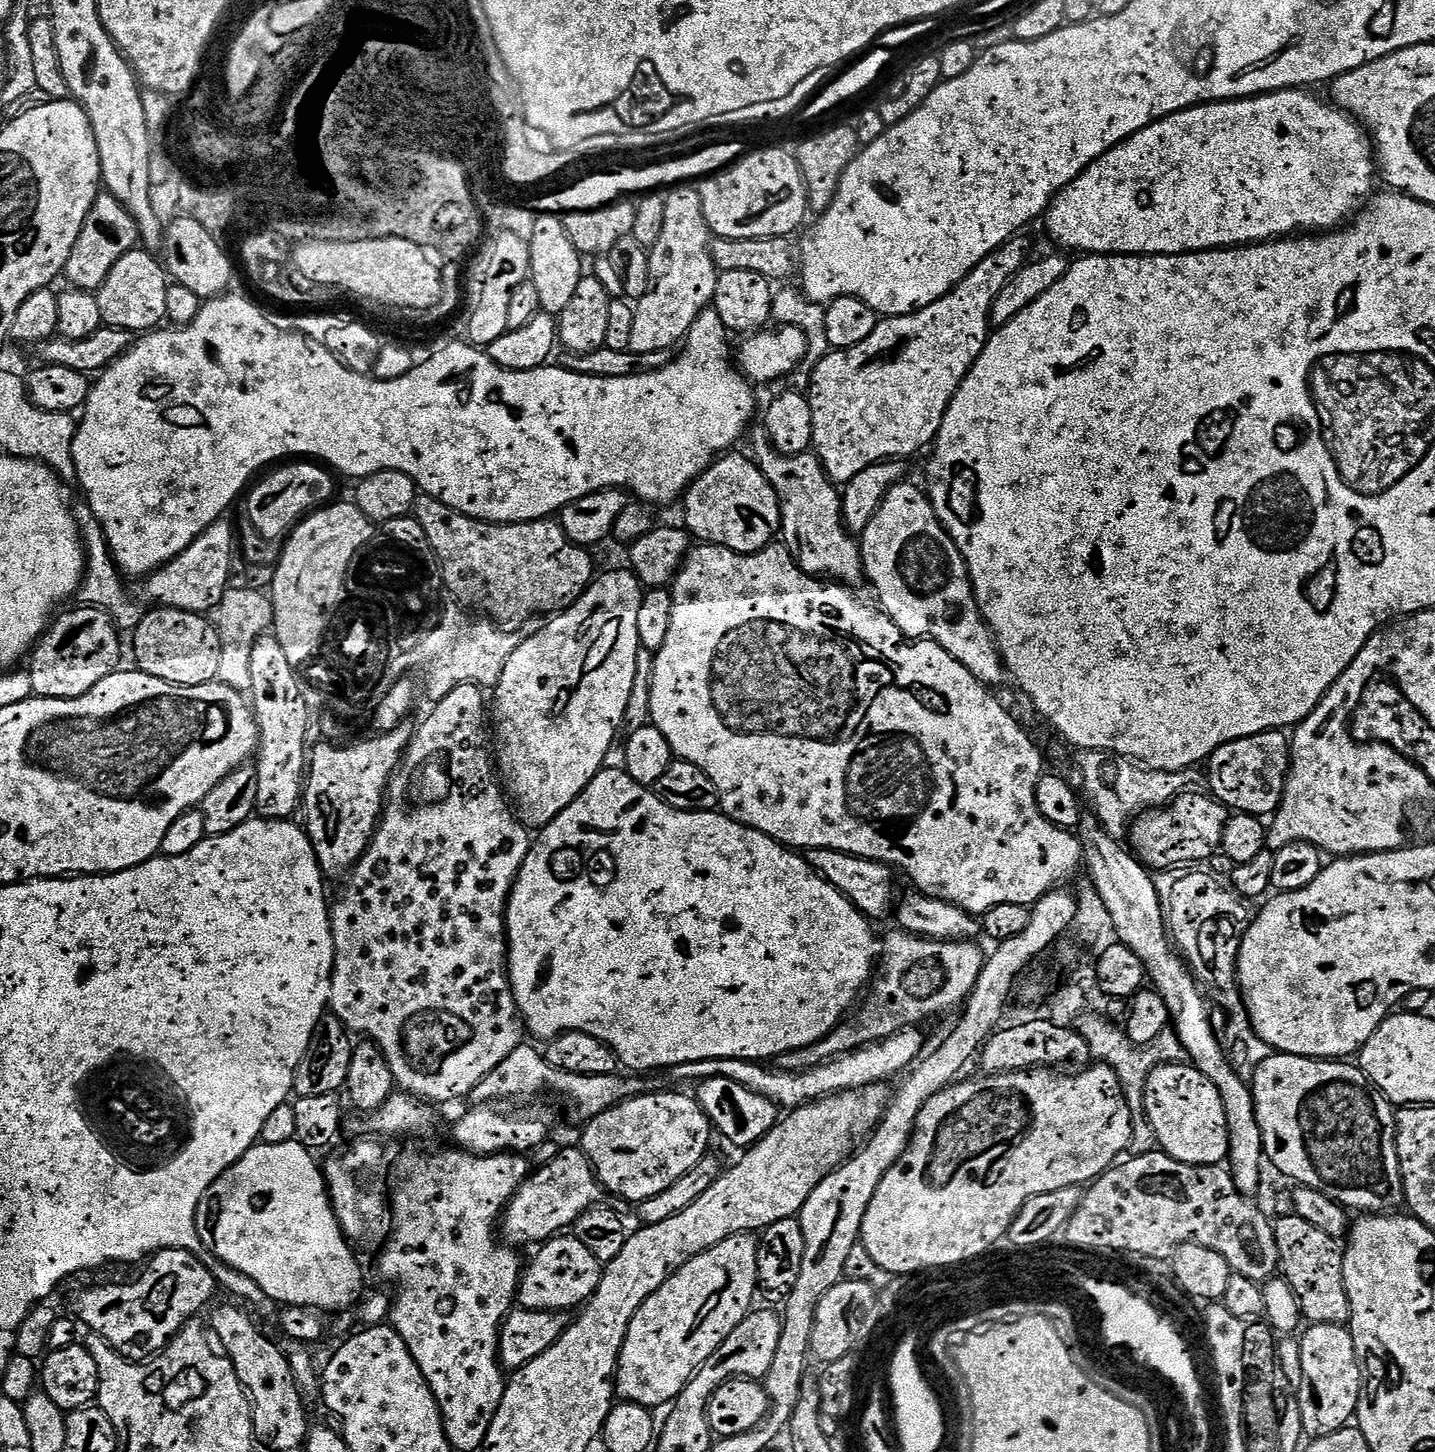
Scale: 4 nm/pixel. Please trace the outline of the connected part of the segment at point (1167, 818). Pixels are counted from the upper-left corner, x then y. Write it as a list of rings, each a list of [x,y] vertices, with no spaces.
[[[1185,790],[1170,800],[1166,805],[1159,808],[1149,808],[1140,812],[1131,823],[1130,848],[1137,860],[1149,870],[1179,869],[1180,864],[1196,866],[1199,860],[1211,861],[1214,853],[1219,849],[1222,842],[1222,834],[1226,830],[1226,822],[1230,815],[1229,809],[1225,808],[1215,796],[1205,794],[1198,790]]]

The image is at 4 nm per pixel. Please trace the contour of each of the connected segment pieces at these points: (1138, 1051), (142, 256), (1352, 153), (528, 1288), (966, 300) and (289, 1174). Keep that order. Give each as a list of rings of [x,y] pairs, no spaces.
[[[1094,1014],[1090,1018],[1088,1029],[1081,1031],[1081,1036],[1090,1046],[1092,1057],[1099,1063],[1104,1063],[1118,1074],[1118,1080],[1122,1086],[1127,1105],[1132,1112],[1132,1146],[1131,1153],[1135,1156],[1155,1151],[1157,1147],[1156,1136],[1153,1128],[1149,1126],[1148,1118],[1144,1113],[1144,1098],[1146,1082],[1152,1070],[1162,1064],[1185,1063],[1188,1054],[1182,1046],[1182,1042],[1177,1038],[1174,1028],[1164,1028],[1154,1042],[1144,1047],[1136,1046],[1128,1037],[1127,1031],[1123,1027],[1118,1028],[1114,1023]]]
[[[137,246],[118,262],[114,262],[114,270],[106,274],[106,282],[102,282],[98,298],[98,310],[102,310],[104,324],[109,328],[121,328],[133,334],[147,334],[159,329],[167,321],[166,294],[170,277],[161,261],[156,260],[151,251]]]
[[[1283,88],[1281,92],[1266,92],[1262,96],[1246,96],[1242,100],[1218,100],[1210,104],[1196,104],[1192,108],[1170,114],[1166,118],[1162,118],[1158,122],[1146,126],[1141,132],[1134,134],[1129,140],[1123,140],[1121,144],[1114,146],[1106,154],[1102,154],[1102,158],[1095,160],[1089,168],[1082,170],[1082,174],[1078,174],[1078,178],[1074,178],[1074,182],[1070,182],[1070,186],[1066,186],[1053,198],[1052,203],[1048,205],[1048,210],[1043,217],[1042,224],[1048,227],[1048,232],[1052,235],[1054,243],[1061,244],[1064,248],[1077,248],[1077,253],[1080,254],[1095,254],[1098,256],[1181,256],[1187,252],[1210,252],[1213,248],[1239,248],[1250,244],[1262,244],[1270,240],[1291,237],[1293,233],[1323,234],[1329,230],[1339,229],[1341,226],[1347,225],[1365,207],[1366,201],[1373,195],[1374,189],[1372,189],[1372,183],[1378,180],[1378,165],[1374,159],[1373,143],[1370,141],[1364,126],[1356,117],[1349,115],[1348,112],[1341,108],[1337,108],[1325,99],[1325,97],[1324,101],[1322,97],[1315,96],[1312,92],[1315,91],[1305,90],[1303,88]]]
[[[560,1234],[539,1245],[536,1257],[527,1261],[520,1278],[518,1304],[522,1308],[537,1308],[547,1312],[572,1310],[596,1295],[602,1266],[571,1234]]]
[[[1013,238],[1000,247],[997,252],[991,252],[986,258],[982,258],[980,265],[959,286],[953,288],[947,296],[942,297],[938,302],[934,302],[922,310],[911,312],[905,316],[886,316],[877,319],[874,326],[874,334],[870,334],[870,338],[865,338],[864,341],[858,342],[858,346],[837,348],[829,351],[828,355],[823,356],[816,364],[816,367],[811,369],[810,383],[807,385],[806,395],[810,402],[810,410],[814,414],[812,448],[814,449],[815,456],[818,457],[822,462],[822,466],[828,471],[828,477],[837,485],[843,486],[847,484],[849,480],[854,478],[854,474],[862,474],[862,470],[866,470],[875,464],[883,464],[889,460],[905,458],[904,456],[912,456],[915,452],[922,451],[924,447],[927,449],[935,441],[938,430],[942,426],[942,418],[946,414],[946,410],[950,406],[958,386],[962,386],[966,374],[974,366],[974,362],[982,354],[982,350],[986,346],[990,335],[990,317],[994,298],[998,298],[998,294],[1002,294],[1002,286],[1006,286],[1008,279],[1017,270],[1023,268],[1026,263],[1024,251],[1027,250],[1028,244],[1020,239]]]
[[[296,1140],[290,1142],[278,1142],[277,1144],[257,1143],[255,1148],[249,1152],[234,1166],[230,1166],[221,1174],[214,1183],[208,1187],[206,1194],[202,1194],[202,1202],[196,1208],[196,1234],[199,1243],[209,1248],[216,1255],[215,1259],[228,1268],[238,1270],[246,1274],[246,1278],[253,1280],[270,1299],[276,1301],[277,1305],[289,1308],[314,1308],[321,1313],[340,1312],[343,1308],[348,1308],[361,1299],[364,1288],[364,1272],[360,1269],[360,1264],[356,1261],[356,1256],[352,1253],[353,1245],[350,1243],[344,1231],[340,1229],[340,1220],[336,1216],[336,1211],[332,1208],[332,1199],[328,1197],[328,1182],[324,1179],[321,1165],[316,1164],[313,1153],[306,1146],[302,1146]]]

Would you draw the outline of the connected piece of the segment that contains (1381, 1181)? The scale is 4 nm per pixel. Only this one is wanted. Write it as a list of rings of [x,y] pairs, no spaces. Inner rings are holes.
[[[1268,1054],[1264,1061],[1256,1068],[1256,1073],[1253,1076],[1250,1076],[1250,1087],[1252,1090],[1252,1097],[1254,1098],[1254,1106],[1256,1107],[1256,1121],[1258,1126],[1262,1130],[1262,1142],[1264,1143],[1264,1156],[1266,1157],[1267,1163],[1268,1160],[1281,1172],[1284,1176],[1289,1176],[1293,1180],[1293,1185],[1302,1187],[1302,1188],[1313,1188],[1318,1190],[1322,1194],[1326,1194],[1330,1198],[1334,1198],[1334,1202],[1344,1205],[1345,1208],[1349,1210],[1355,1210],[1357,1208],[1357,1213],[1360,1214],[1392,1214],[1397,1210],[1403,1209],[1405,1207],[1406,1201],[1404,1198],[1404,1182],[1403,1176],[1400,1173],[1400,1158],[1398,1156],[1398,1142],[1396,1141],[1396,1112],[1394,1111],[1394,1105],[1392,1101],[1387,1100],[1382,1093],[1379,1092],[1374,1085],[1368,1080],[1368,1076],[1365,1072],[1362,1071],[1359,1066],[1352,1062],[1337,1062],[1334,1060],[1312,1060],[1309,1056],[1285,1056],[1283,1054]]]

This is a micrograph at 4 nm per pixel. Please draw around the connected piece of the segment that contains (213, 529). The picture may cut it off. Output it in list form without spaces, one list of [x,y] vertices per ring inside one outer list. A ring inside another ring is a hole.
[[[221,518],[211,524],[188,549],[170,563],[157,568],[143,581],[144,592],[153,600],[153,605],[201,614],[211,613],[218,606],[230,587],[228,579],[232,576],[232,552],[234,556],[234,528],[226,521]]]

